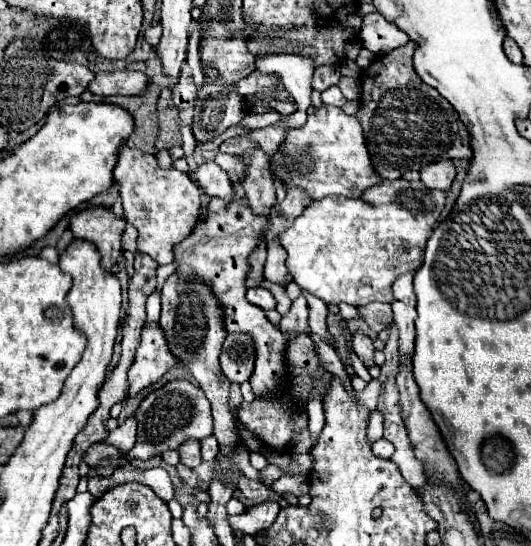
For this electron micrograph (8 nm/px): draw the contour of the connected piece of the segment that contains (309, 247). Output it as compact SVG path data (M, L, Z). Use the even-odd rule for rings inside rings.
M395 179L395 181L381 181L361 195L363 201L359 199L347 199L339 195L329 195L323 197L321 201L313 201L305 211L293 221L289 229L279 233L279 241L283 249L289 253L287 257L287 267L289 273L293 275L293 281L301 287L301 291L307 291L315 297L319 297L325 305L339 305L341 301L349 305L367 305L373 301L381 303L391 303L393 293L391 285L397 275L415 271L421 261L423 261L423 251L425 243L431 237L433 225L439 219L443 205L445 205L445 193L443 191L427 191L421 181L405 181L405 179ZM371 199L371 205L365 201ZM395 235L403 237L403 269L371 269L375 263L401 263L399 255L393 257L393 241Z

